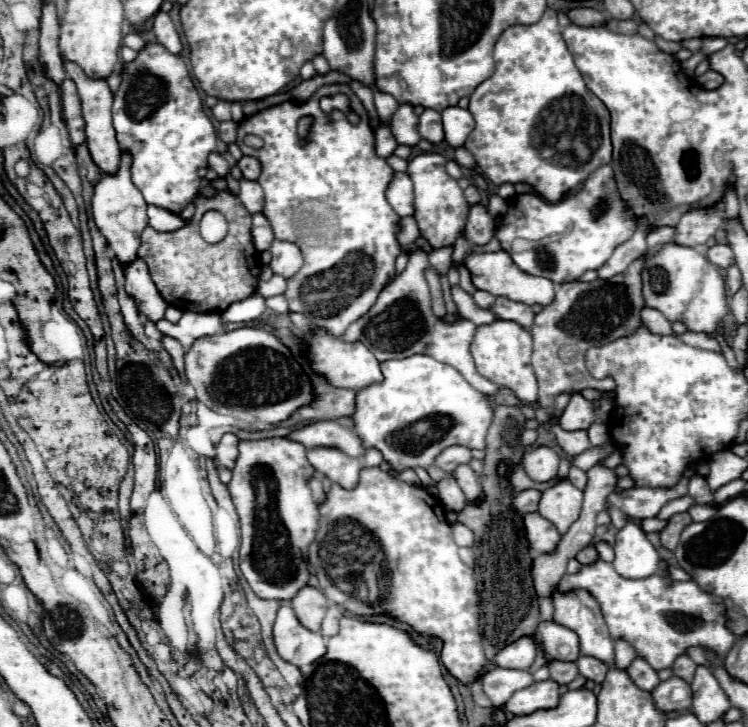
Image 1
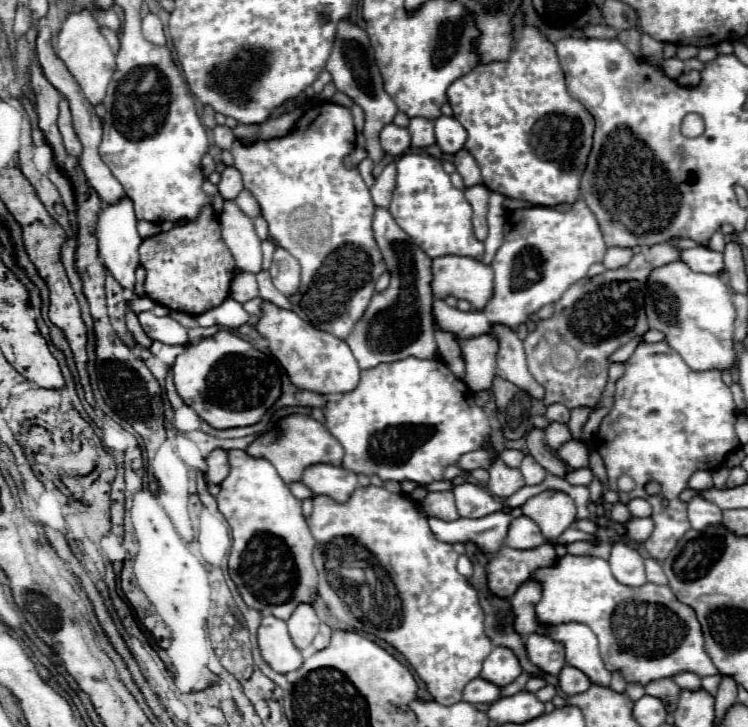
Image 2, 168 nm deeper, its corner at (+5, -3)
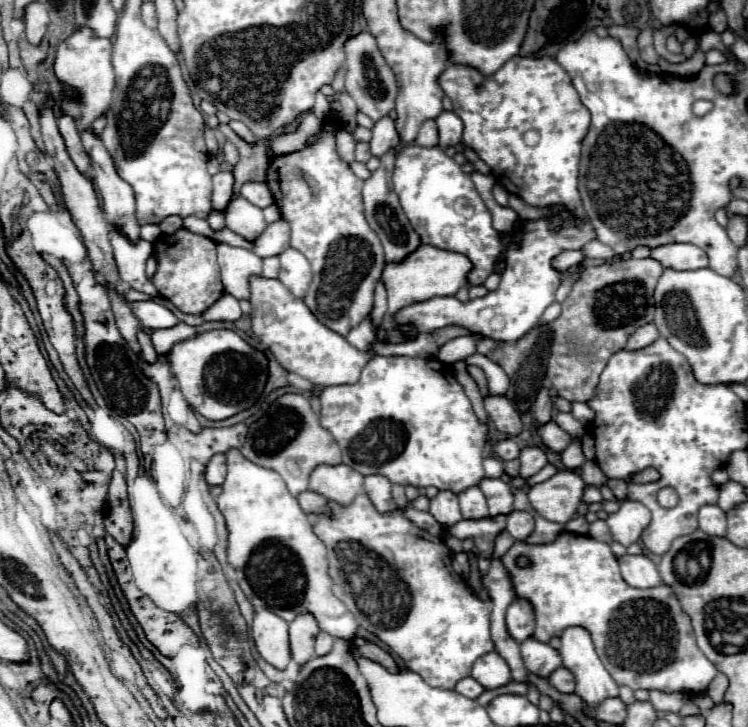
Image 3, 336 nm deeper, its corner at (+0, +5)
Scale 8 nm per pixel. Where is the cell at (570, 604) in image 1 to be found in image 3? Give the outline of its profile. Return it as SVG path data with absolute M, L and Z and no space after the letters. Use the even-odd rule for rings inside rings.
M570 627L560 635L560 655L564 667L576 677L576 695L580 695L590 707L598 705L606 697L618 695L618 683L606 673L588 629Z

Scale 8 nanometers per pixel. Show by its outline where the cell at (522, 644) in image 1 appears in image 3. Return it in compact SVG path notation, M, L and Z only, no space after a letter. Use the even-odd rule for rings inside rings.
M490 651L486 655L482 655L474 667L472 667L472 677L482 683L486 689L494 689L494 687L502 687L506 685L512 675L510 675L510 667L508 663L496 653Z

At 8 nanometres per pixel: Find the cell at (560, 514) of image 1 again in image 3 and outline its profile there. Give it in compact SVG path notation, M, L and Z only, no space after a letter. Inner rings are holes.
M558 471L544 483L528 491L528 499L536 513L554 523L568 523L586 491L588 483L576 471Z

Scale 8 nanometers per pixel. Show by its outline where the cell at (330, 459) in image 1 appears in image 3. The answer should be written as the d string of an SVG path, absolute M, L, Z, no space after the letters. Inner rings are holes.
M318 465L310 475L308 489L340 505L348 505L358 493L362 493L362 483L364 477L348 465Z

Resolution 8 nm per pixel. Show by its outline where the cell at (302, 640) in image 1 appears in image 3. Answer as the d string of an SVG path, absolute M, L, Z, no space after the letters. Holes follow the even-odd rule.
M268 609L258 611L252 623L252 635L256 641L258 653L276 669L286 669L290 663L290 639L288 639L288 623L282 621L276 613Z

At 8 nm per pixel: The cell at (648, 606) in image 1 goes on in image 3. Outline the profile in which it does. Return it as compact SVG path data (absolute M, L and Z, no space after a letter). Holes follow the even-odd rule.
M564 531L548 545L516 541L502 557L502 563L512 575L518 597L534 605L534 637L548 643L566 627L580 625L588 629L604 667L618 685L700 693L708 689L708 683L718 673L716 665L698 649L690 617L678 605L674 591L668 585L654 589L626 585L608 543ZM518 557L526 557L528 565L520 567Z

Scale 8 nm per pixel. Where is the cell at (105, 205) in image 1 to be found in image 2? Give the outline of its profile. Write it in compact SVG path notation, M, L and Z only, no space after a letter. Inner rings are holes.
M121 199L115 205L107 205L99 213L99 223L97 223L97 239L99 239L99 255L105 263L105 267L109 269L109 273L115 277L115 281L133 291L135 289L135 269L139 267L139 245L141 245L141 237L137 233L137 219L133 213L133 203L129 199Z

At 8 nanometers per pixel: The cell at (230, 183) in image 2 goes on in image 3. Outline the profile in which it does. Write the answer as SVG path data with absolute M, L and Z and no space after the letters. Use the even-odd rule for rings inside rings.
M220 171L212 177L214 181L214 193L212 193L212 207L218 211L224 211L234 195L234 173L232 171Z

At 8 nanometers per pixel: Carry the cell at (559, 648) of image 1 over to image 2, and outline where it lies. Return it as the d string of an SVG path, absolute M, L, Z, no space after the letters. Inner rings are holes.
M533 633L525 637L525 647L531 663L537 665L543 673L557 675L565 667L565 651L553 639Z

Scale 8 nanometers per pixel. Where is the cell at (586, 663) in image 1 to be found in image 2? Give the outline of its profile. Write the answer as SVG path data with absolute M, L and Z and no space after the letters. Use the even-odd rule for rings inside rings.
M565 665L559 673L559 687L567 695L577 695L577 693L587 691L591 687L591 681L579 669L573 669L573 667Z

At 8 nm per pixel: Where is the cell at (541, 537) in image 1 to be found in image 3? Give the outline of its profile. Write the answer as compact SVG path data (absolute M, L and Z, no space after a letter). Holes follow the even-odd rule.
M512 511L508 515L508 523L506 523L506 531L518 539L524 541L532 531L534 531L534 517L526 511Z

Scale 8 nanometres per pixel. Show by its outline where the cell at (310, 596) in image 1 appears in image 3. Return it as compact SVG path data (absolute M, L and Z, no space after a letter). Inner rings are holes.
M302 613L290 623L290 649L292 649L292 659L298 665L314 657L314 641L318 631L320 631L318 621L314 621L310 613Z

